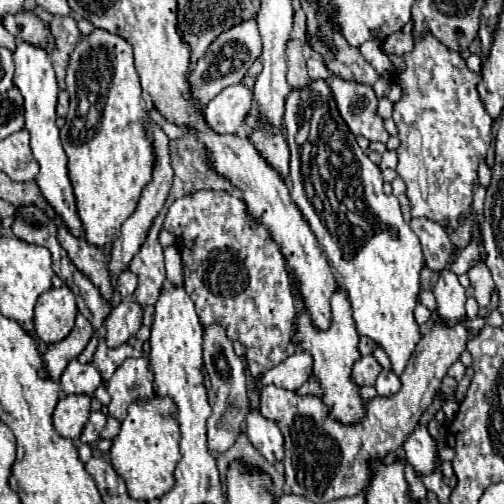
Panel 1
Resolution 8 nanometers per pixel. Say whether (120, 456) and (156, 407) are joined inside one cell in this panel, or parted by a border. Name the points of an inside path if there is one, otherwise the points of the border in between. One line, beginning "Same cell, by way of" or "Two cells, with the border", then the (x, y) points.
Same cell, by way of (124, 441), (138, 434)

